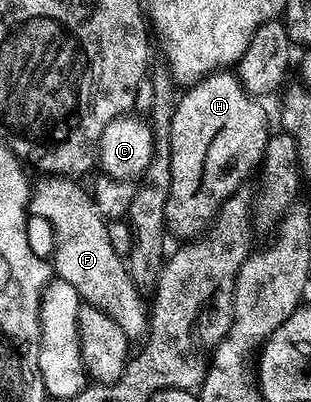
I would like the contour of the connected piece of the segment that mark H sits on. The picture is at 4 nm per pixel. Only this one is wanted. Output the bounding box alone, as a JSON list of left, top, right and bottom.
[165,68,270,240]

